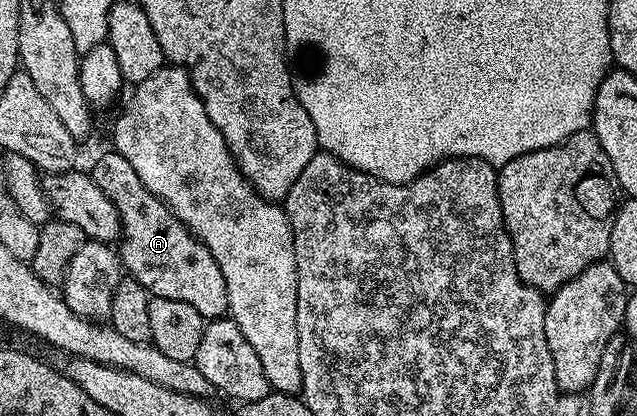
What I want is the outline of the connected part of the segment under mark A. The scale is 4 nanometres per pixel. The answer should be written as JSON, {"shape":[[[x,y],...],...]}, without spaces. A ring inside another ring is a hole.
{"shape":[[[107,149],[94,163],[92,174],[96,185],[104,189],[104,197],[116,205],[120,213],[120,258],[125,274],[135,279],[151,297],[168,301],[184,301],[196,313],[209,321],[223,318],[229,312],[228,289],[216,257],[191,233],[181,221],[147,189],[144,181],[136,177],[136,169],[120,157],[120,153]]]}

